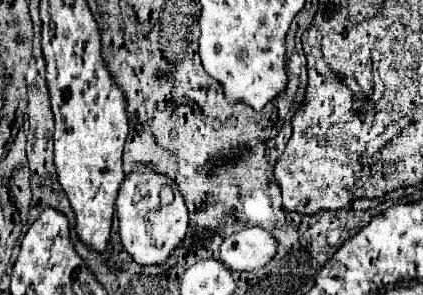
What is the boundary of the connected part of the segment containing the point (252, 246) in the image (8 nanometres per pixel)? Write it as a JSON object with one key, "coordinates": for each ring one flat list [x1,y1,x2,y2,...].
{"coordinates":[[244,228,228,236,220,246,222,262,236,272,266,266,278,250,274,236,262,228]]}

